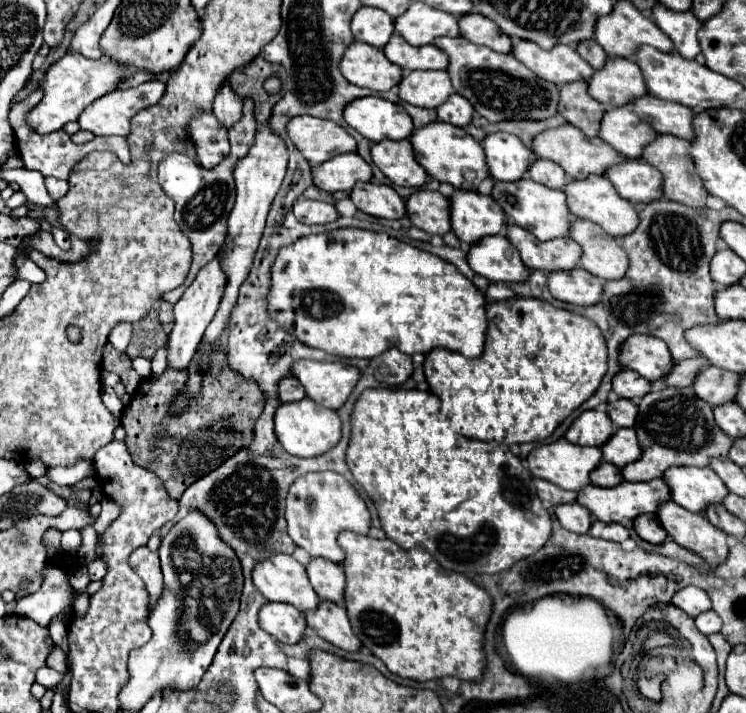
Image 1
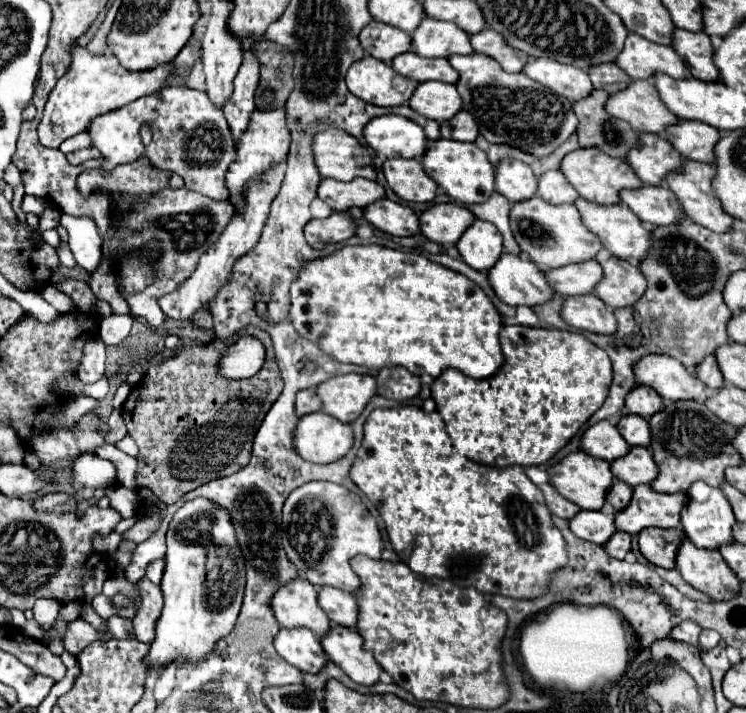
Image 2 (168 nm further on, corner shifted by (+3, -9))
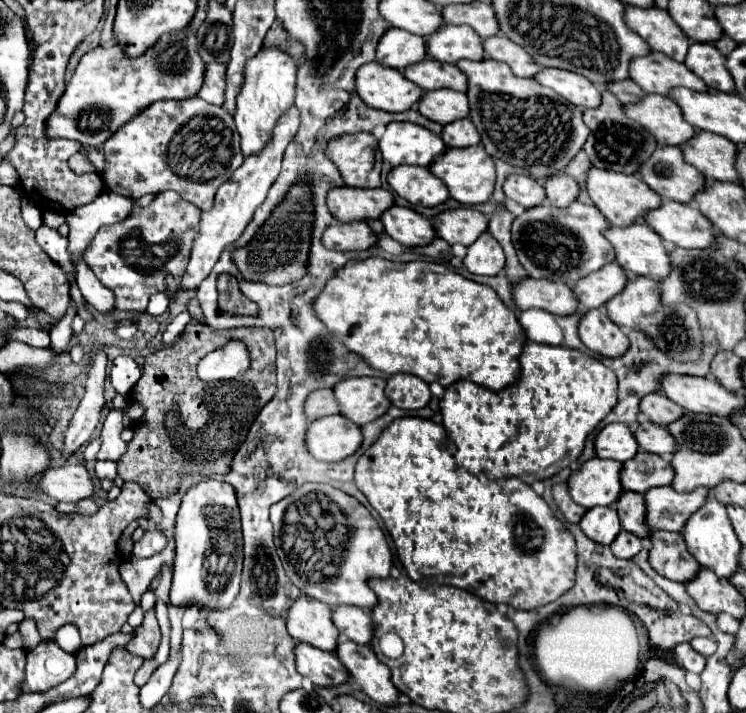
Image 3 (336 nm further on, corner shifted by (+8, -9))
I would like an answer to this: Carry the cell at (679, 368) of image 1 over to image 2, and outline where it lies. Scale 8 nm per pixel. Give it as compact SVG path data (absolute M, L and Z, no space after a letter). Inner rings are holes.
M713 354L707 356L707 358L695 368L695 376L697 376L697 380L701 380L701 382L707 386L707 390L711 390L711 392L715 392L715 390L719 390L721 386L725 386L723 378L721 378L721 372L717 370L717 362L715 362Z

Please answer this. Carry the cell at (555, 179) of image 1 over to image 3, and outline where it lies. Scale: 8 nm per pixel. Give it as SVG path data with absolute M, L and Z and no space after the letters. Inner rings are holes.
M568 174L552 176L544 182L544 188L548 194L546 200L558 208L568 208L580 196L580 184Z

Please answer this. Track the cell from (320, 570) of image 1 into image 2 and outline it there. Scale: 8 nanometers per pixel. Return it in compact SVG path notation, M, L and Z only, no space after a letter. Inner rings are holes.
M321 586L317 596L319 606L325 610L331 622L339 626L355 626L357 624L357 604L351 592L339 590L335 586Z

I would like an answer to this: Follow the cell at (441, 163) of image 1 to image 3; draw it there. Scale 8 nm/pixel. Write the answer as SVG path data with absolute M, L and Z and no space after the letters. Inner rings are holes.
M472 146L468 150L452 150L448 148L440 158L436 158L436 164L430 166L430 172L434 176L438 176L446 186L448 192L454 200L462 202L462 204L484 204L490 200L492 192L494 192L494 184L496 184L496 170L494 170L494 160L492 156L486 154L484 146Z

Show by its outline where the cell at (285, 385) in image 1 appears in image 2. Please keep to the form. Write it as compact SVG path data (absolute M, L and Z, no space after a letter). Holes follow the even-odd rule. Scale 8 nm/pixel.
M311 388L299 390L297 400L295 400L295 414L305 416L305 414L317 412L317 410L321 410L321 400L317 398L315 390L311 390Z

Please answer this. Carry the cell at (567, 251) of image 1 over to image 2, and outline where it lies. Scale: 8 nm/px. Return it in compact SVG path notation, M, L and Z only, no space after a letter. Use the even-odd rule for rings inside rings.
M587 260L561 268L547 268L543 274L557 294L575 296L593 292L593 286L601 280L601 266L597 260Z

